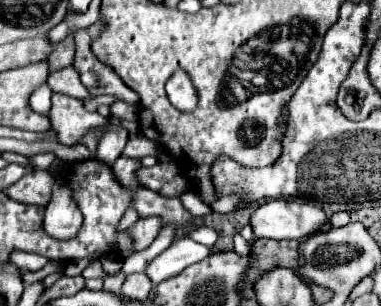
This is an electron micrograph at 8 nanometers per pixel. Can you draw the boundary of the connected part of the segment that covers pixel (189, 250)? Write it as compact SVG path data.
M181 237L181 239L173 241L173 245L167 247L161 255L157 255L145 267L145 273L153 281L153 285L157 285L163 279L169 279L169 277L177 275L179 271L183 271L191 263L197 263L197 261L205 259L211 251L213 251L211 247L199 245L189 237Z

